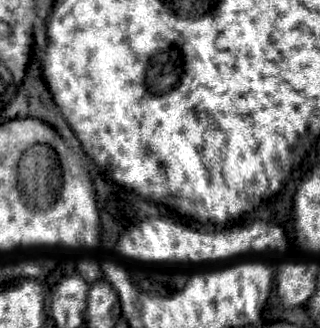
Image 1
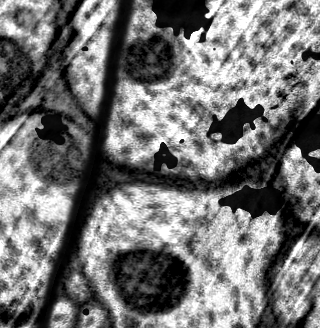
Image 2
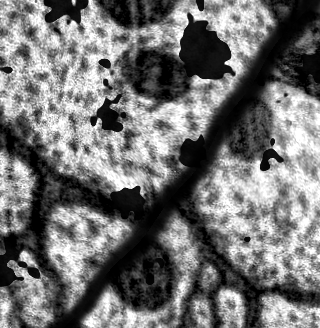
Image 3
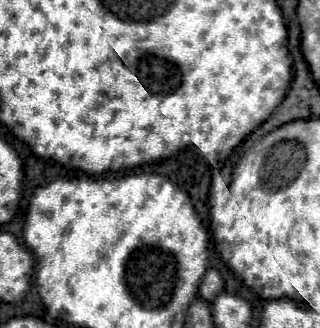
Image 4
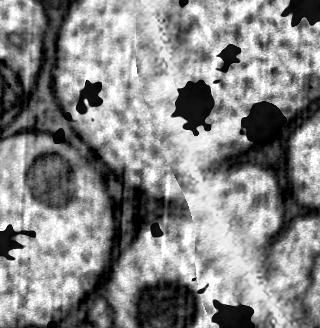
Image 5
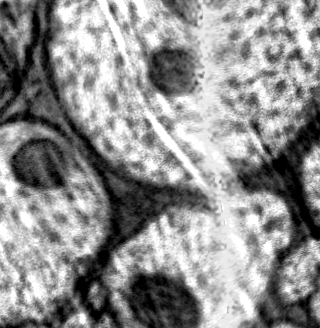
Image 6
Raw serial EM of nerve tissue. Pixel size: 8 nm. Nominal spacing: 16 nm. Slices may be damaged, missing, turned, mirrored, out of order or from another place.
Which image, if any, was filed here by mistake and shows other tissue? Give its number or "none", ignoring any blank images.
none

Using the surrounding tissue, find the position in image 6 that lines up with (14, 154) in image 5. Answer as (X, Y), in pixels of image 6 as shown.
(5, 140)

